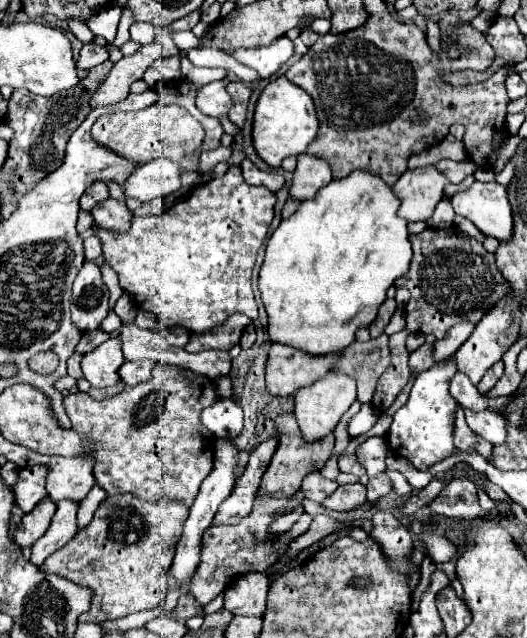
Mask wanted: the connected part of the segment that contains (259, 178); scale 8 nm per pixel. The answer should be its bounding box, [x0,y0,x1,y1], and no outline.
[241,158,285,192]

